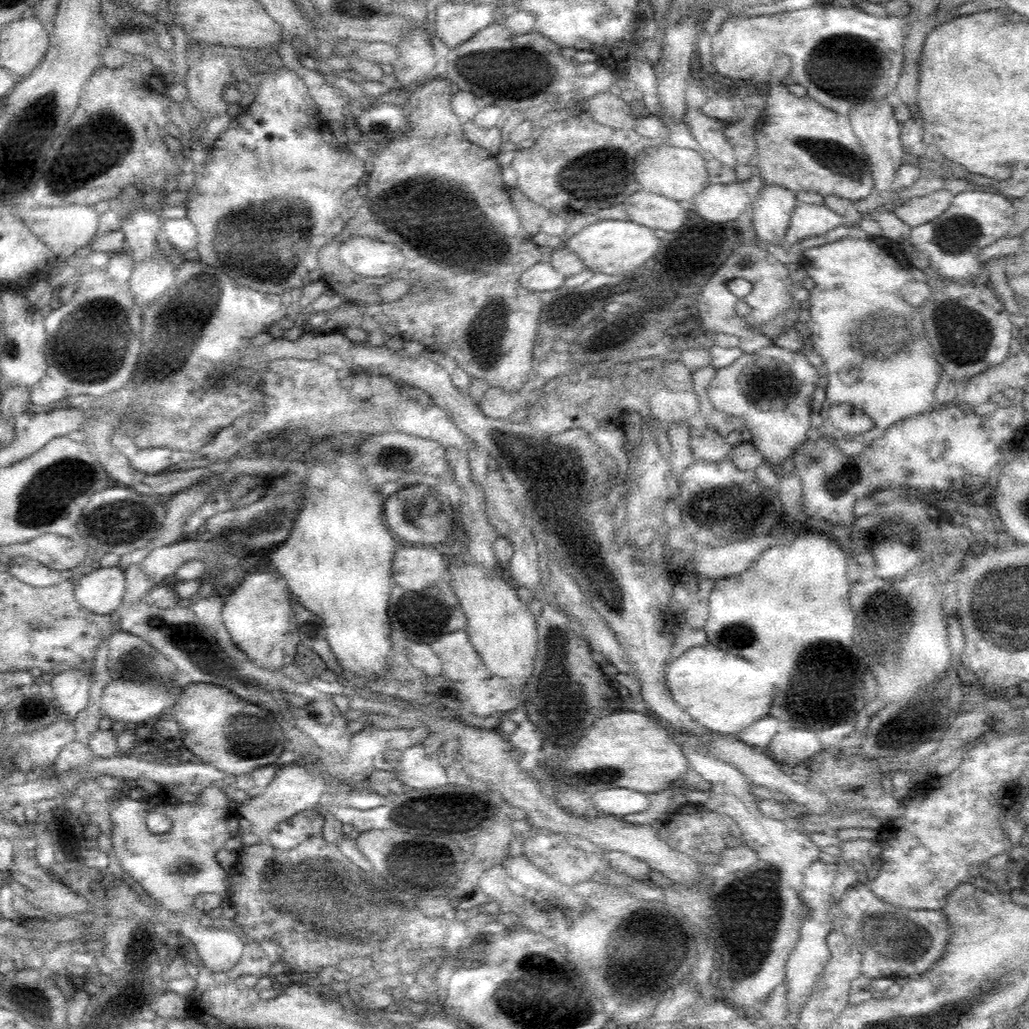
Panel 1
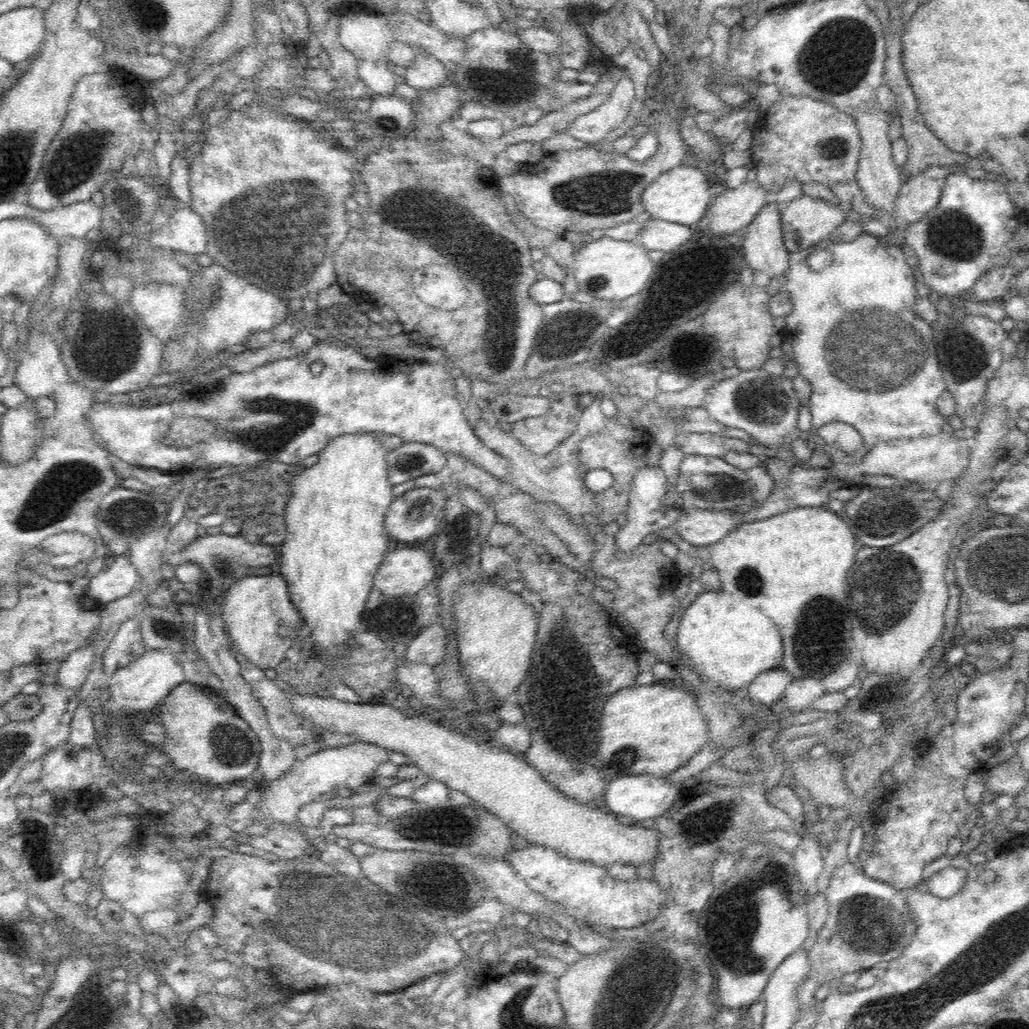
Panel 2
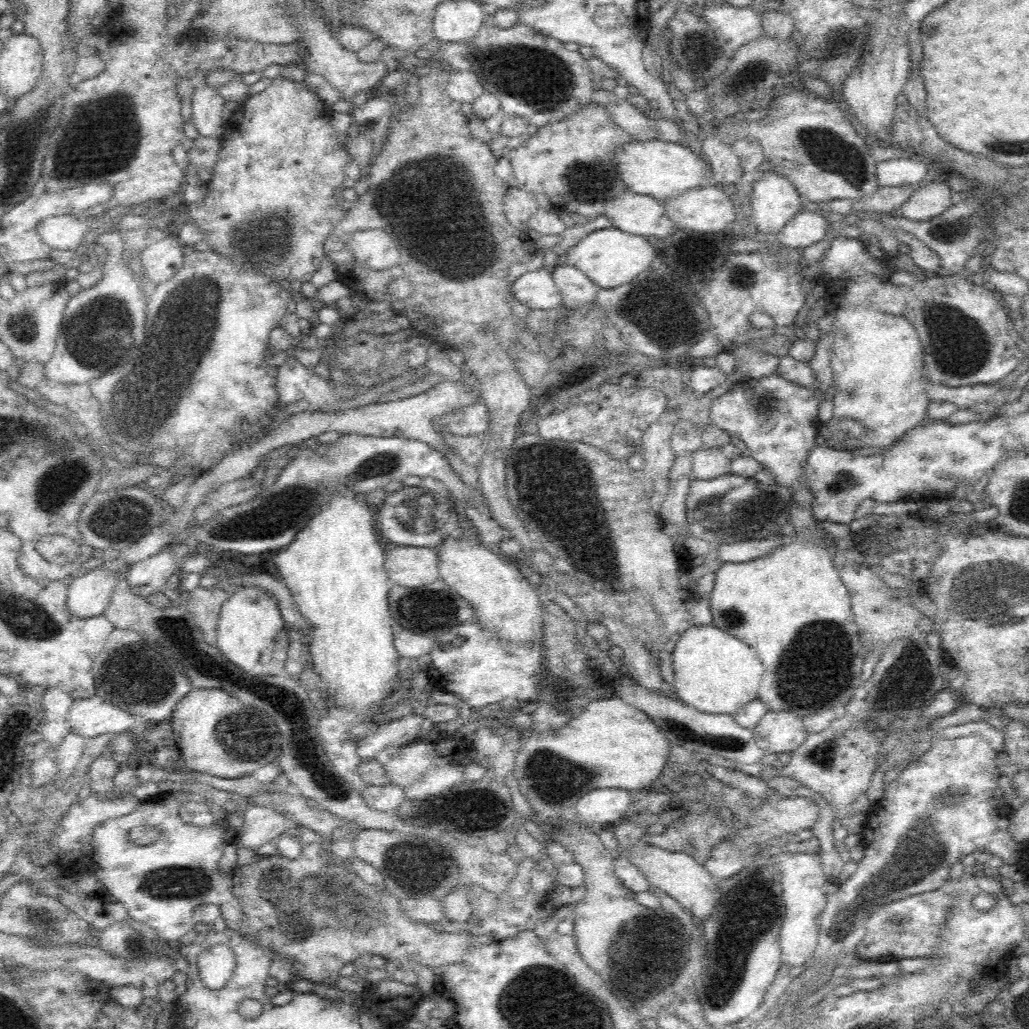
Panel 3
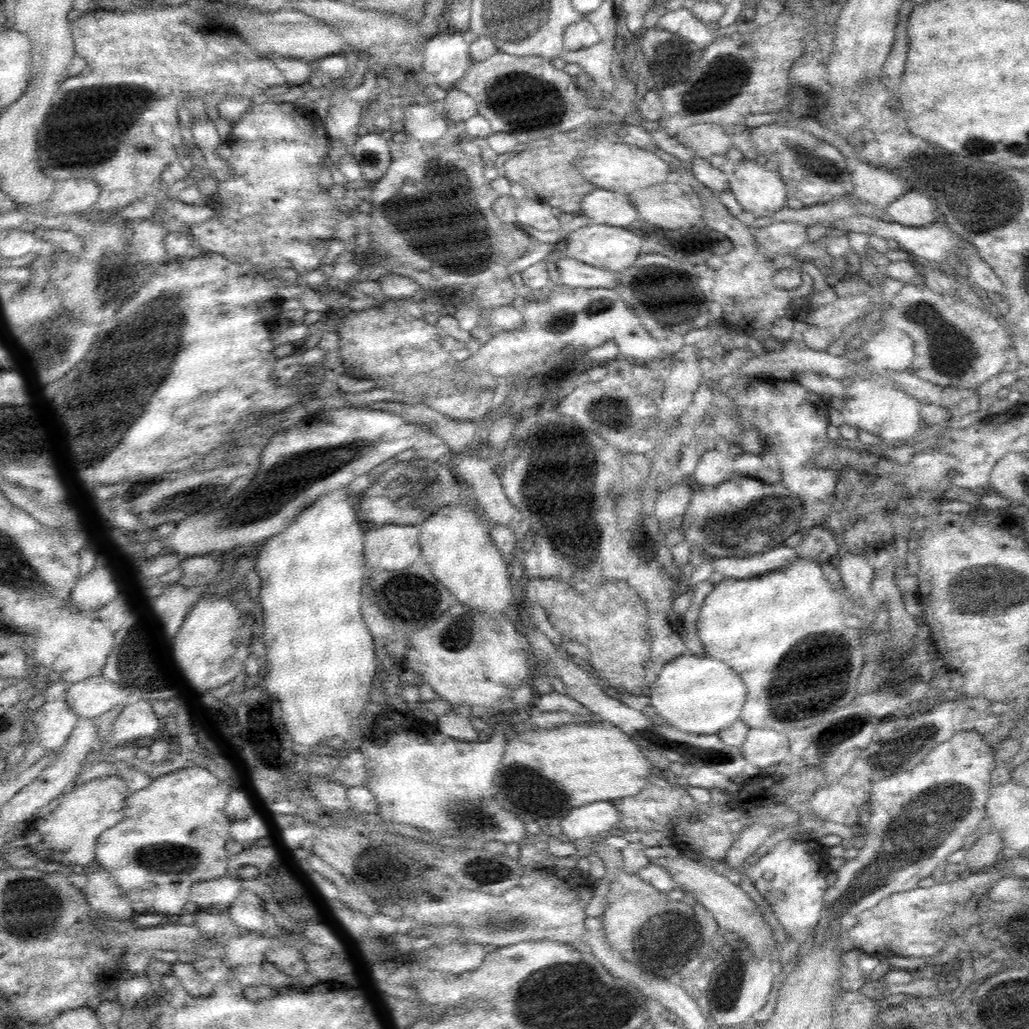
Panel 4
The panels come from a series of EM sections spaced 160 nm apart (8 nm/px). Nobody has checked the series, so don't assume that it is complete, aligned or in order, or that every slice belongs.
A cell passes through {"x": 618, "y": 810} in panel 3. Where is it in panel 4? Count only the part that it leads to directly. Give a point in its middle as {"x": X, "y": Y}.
{"x": 588, "y": 822}

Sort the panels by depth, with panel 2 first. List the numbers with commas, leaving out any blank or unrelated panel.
2, 1, 3, 4

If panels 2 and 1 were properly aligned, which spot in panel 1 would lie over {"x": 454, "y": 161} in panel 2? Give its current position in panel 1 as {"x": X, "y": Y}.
{"x": 453, "y": 158}

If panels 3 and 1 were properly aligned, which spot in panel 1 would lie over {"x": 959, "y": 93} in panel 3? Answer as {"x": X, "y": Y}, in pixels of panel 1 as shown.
{"x": 956, "y": 107}

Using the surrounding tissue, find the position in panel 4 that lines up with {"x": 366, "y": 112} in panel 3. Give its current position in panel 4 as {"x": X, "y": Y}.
{"x": 363, "y": 137}

